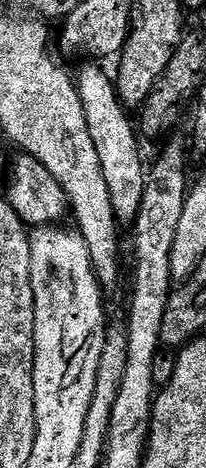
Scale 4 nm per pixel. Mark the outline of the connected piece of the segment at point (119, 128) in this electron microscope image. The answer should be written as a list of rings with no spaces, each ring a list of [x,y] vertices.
[[[87,62],[83,69],[77,72],[77,87],[81,106],[85,110],[85,123],[89,125],[89,134],[93,137],[93,146],[97,146],[97,158],[101,161],[101,170],[105,174],[105,182],[109,185],[109,199],[113,201],[113,214],[117,217],[120,225],[134,225],[137,214],[141,210],[141,198],[145,194],[147,185],[147,172],[145,164],[143,168],[143,156],[139,153],[140,133],[136,125],[129,117],[128,109],[124,108],[123,103],[119,100],[119,91],[115,88],[114,79],[103,68],[98,68],[98,63]]]

